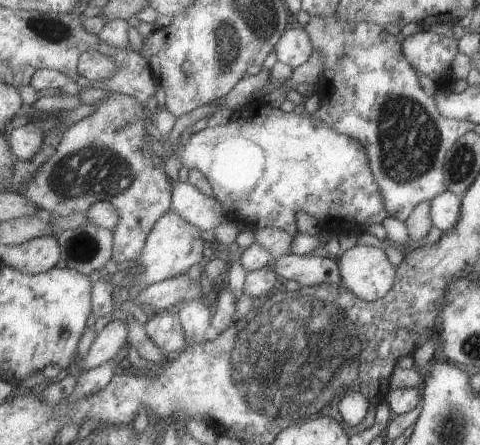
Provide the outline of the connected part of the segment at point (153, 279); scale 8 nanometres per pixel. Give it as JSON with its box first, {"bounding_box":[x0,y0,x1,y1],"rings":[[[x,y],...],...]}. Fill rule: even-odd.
{"bounding_box":[132,210,203,285],"rings":[[[170,210],[160,218],[154,225],[153,232],[150,233],[149,240],[146,243],[142,256],[136,261],[137,264],[144,266],[144,270],[132,278],[136,279],[133,285],[157,283],[178,275],[186,273],[192,265],[197,265],[202,258],[203,240],[200,237],[200,230],[191,222],[178,214],[176,211]]]}

